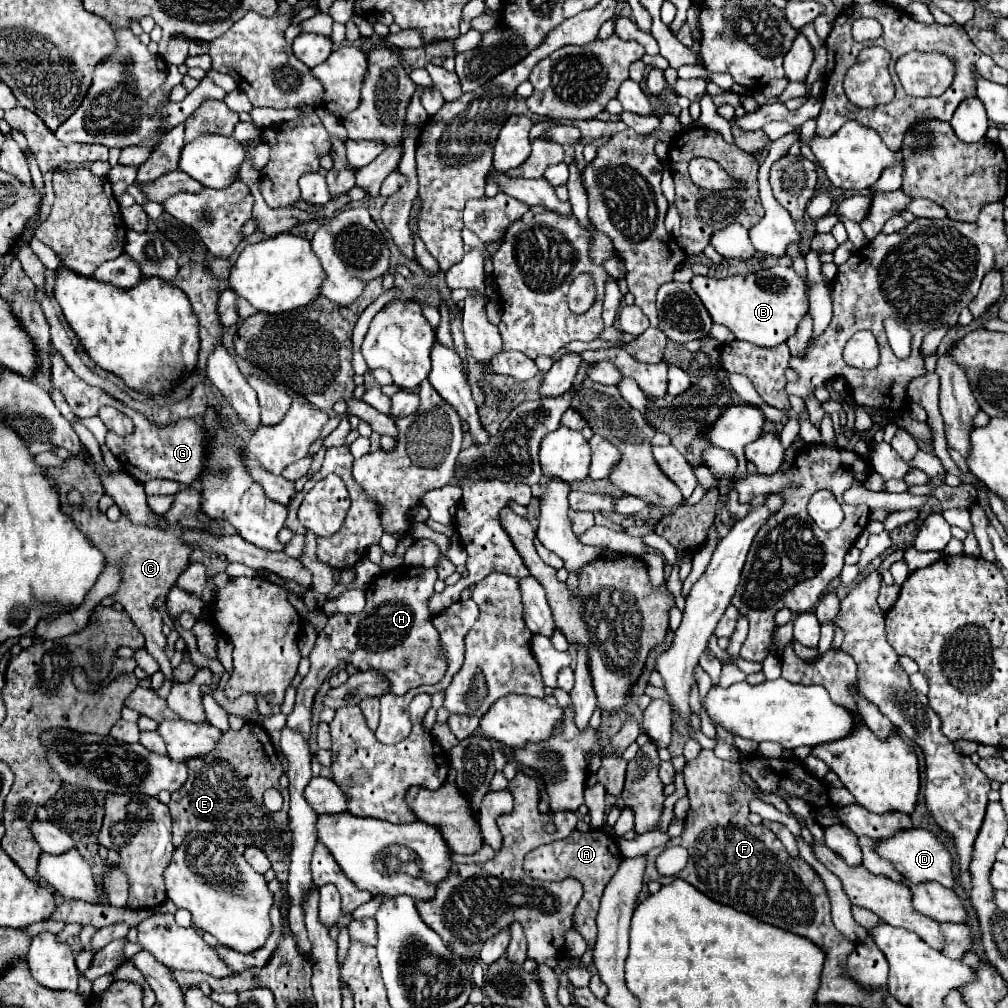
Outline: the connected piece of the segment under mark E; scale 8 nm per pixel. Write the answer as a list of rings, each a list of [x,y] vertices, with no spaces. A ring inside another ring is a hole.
[[[244,724],[238,732],[224,734],[222,740],[218,742],[216,750],[204,758],[194,758],[188,764],[188,782],[172,794],[172,800],[168,804],[172,820],[174,820],[174,846],[180,846],[182,840],[186,838],[188,832],[218,832],[226,836],[234,846],[244,844],[244,846],[260,846],[268,860],[272,862],[272,868],[276,872],[276,878],[282,882],[286,888],[286,878],[288,878],[288,854],[292,850],[292,836],[288,830],[288,790],[280,788],[278,780],[282,776],[282,764],[278,760],[278,754],[266,734],[266,730],[258,724]],[[268,788],[276,788],[284,796],[284,806],[280,812],[270,812],[262,804],[262,794]]]

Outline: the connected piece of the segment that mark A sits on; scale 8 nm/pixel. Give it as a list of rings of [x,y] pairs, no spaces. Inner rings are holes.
[[[574,830],[568,838],[564,840],[554,840],[552,844],[538,846],[530,854],[526,854],[524,859],[524,871],[526,876],[541,880],[550,881],[554,875],[554,881],[561,881],[568,878],[576,878],[584,884],[584,896],[574,912],[574,928],[580,928],[580,934],[588,940],[590,946],[594,946],[596,940],[596,914],[600,906],[602,892],[610,878],[616,874],[618,864],[620,864],[620,854],[618,846],[612,840],[612,850],[610,850],[610,838],[604,830],[590,830],[586,834]]]

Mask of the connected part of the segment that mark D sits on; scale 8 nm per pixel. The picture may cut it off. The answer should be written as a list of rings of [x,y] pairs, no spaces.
[[[912,828],[912,830],[902,830],[900,834],[888,838],[888,840],[882,840],[878,846],[876,846],[876,852],[884,858],[888,858],[896,870],[912,884],[922,884],[922,882],[938,882],[942,884],[944,888],[950,888],[954,890],[956,888],[956,882],[954,882],[954,874],[952,874],[952,864],[954,864],[954,858],[952,854],[948,852],[948,848],[928,830],[922,830],[922,828]]]

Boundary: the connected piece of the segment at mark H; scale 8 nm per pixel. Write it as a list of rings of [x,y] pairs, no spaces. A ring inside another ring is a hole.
[[[402,566],[390,572],[382,572],[366,588],[366,606],[360,614],[334,614],[328,618],[322,634],[318,636],[314,650],[310,652],[310,672],[298,686],[294,712],[288,716],[286,726],[300,732],[306,742],[310,740],[312,704],[318,688],[340,664],[356,664],[358,670],[380,670],[392,682],[392,694],[406,694],[410,688],[422,684],[436,684],[444,672],[446,662],[436,656],[440,636],[432,626],[428,600],[434,594],[436,568]]]

